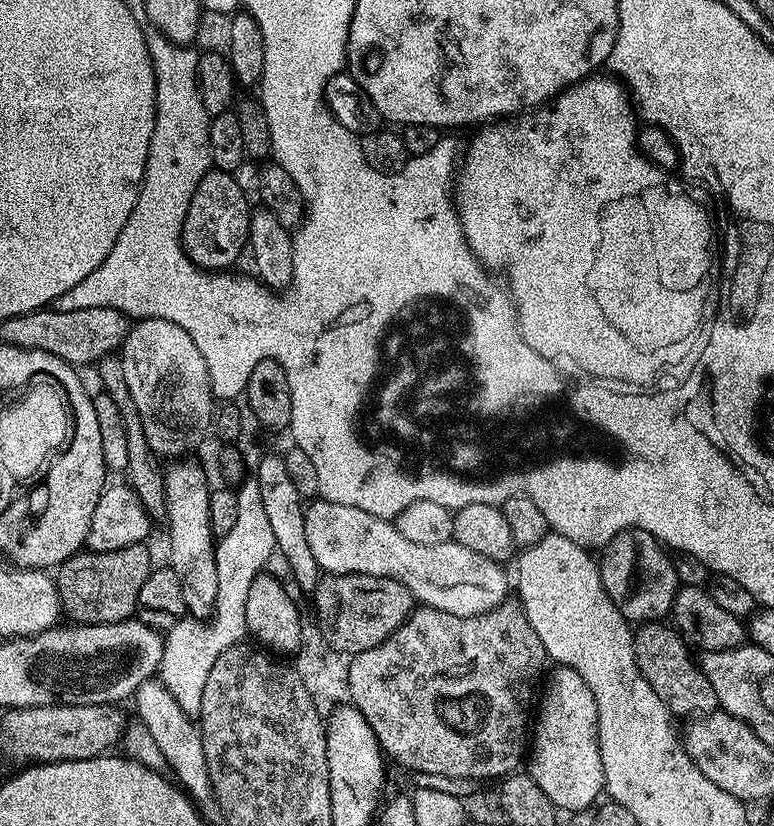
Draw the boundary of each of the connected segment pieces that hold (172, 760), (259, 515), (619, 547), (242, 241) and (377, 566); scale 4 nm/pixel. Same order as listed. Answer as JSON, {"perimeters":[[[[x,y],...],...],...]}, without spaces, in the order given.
{"perimeters":[[[[149,678],[145,680],[136,689],[134,693],[135,700],[136,716],[146,726],[147,730],[150,730],[150,735],[157,742],[158,748],[162,750],[167,764],[167,771],[184,788],[189,797],[192,797],[195,801],[215,801],[210,769],[203,753],[202,738],[200,737],[197,721],[184,712],[184,709],[175,700],[167,686],[162,684],[159,679]]],[[[252,486],[252,489],[250,488],[238,488],[236,492],[237,496],[237,502],[238,502],[238,513],[237,513],[237,521],[235,521],[235,526],[233,529],[231,529],[230,533],[226,534],[223,538],[219,539],[217,541],[217,544],[215,545],[215,565],[218,566],[218,598],[215,599],[215,610],[213,612],[213,616],[210,619],[209,622],[205,621],[199,621],[195,620],[192,617],[184,616],[180,619],[177,619],[173,624],[175,624],[169,632],[166,632],[167,639],[169,642],[164,646],[163,648],[163,654],[162,654],[162,662],[160,663],[159,669],[158,669],[158,676],[196,676],[196,674],[190,674],[190,670],[196,670],[198,672],[198,676],[200,676],[200,672],[204,672],[204,670],[207,670],[207,672],[210,672],[210,669],[212,666],[214,666],[214,662],[218,660],[218,656],[225,652],[225,650],[229,649],[230,646],[239,643],[240,641],[243,641],[245,639],[245,636],[247,635],[247,628],[245,626],[246,624],[246,600],[249,598],[249,592],[250,588],[253,585],[254,578],[256,578],[258,575],[261,575],[265,571],[265,564],[268,559],[271,558],[272,554],[275,555],[277,546],[278,546],[278,537],[271,532],[271,523],[269,519],[267,519],[267,513],[266,509],[263,507],[262,503],[262,494],[261,490],[258,486]]],[[[641,528],[618,533],[603,549],[598,560],[602,586],[606,586],[606,594],[610,594],[614,606],[628,621],[660,622],[671,613],[681,582],[676,577],[673,557],[667,554],[665,545]]],[[[209,170],[190,198],[180,241],[185,254],[200,268],[228,270],[240,255],[245,255],[250,207],[248,196],[236,178],[230,172]]],[[[354,506],[352,510],[342,510],[342,524],[316,524],[314,562],[321,573],[330,576],[366,574],[402,582],[413,601],[446,614],[486,614],[509,599],[510,572],[505,565],[486,558],[486,554],[476,554],[453,539],[438,542],[438,546],[410,542],[392,520],[354,510]]]]}

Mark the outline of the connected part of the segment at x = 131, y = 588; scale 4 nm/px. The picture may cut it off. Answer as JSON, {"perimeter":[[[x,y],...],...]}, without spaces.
{"perimeter":[[[135,544],[126,546],[120,550],[108,552],[79,552],[71,556],[63,564],[59,565],[56,570],[55,583],[60,596],[60,604],[63,613],[70,616],[75,623],[90,624],[93,626],[107,626],[116,624],[118,621],[131,619],[134,610],[139,607],[141,588],[146,578],[149,577],[153,569],[154,562],[147,549],[148,546]]]}

